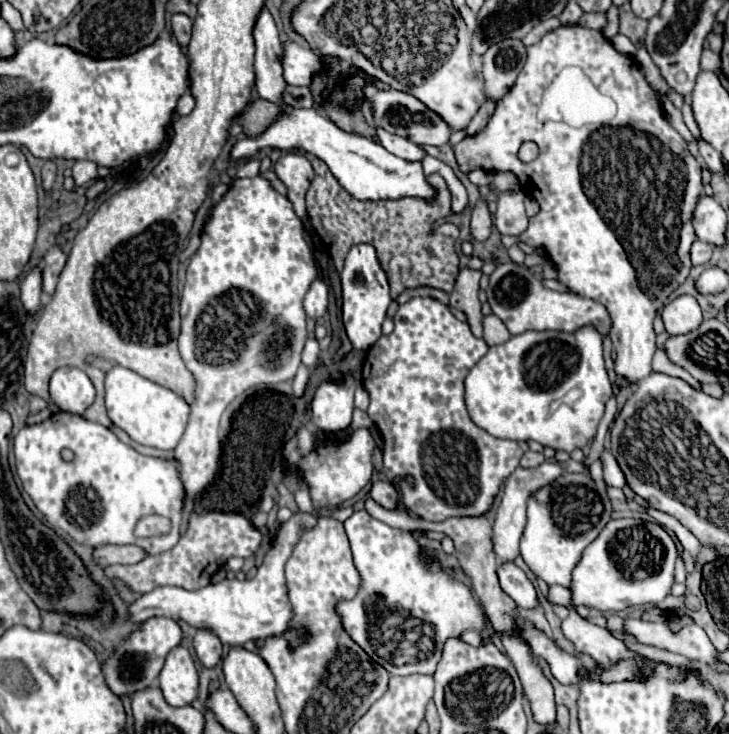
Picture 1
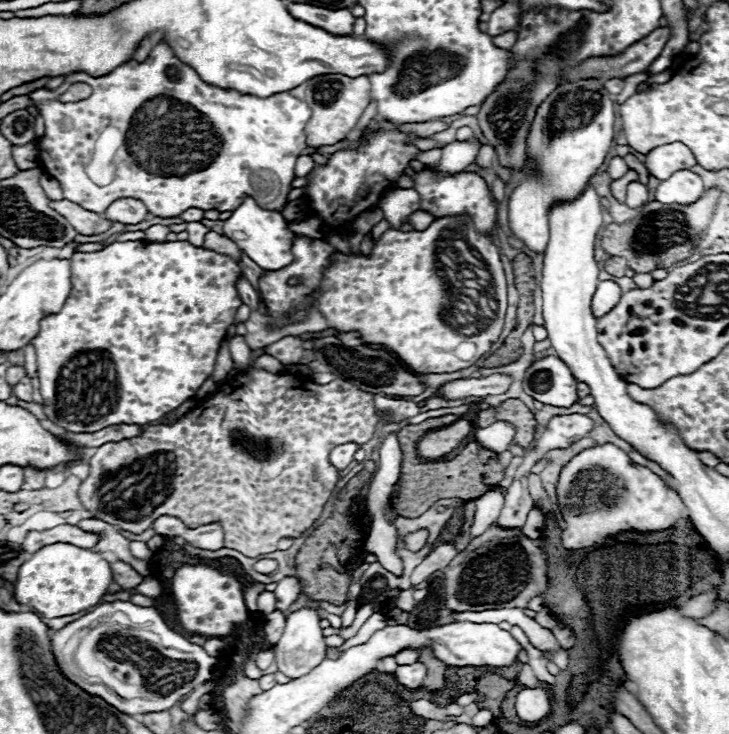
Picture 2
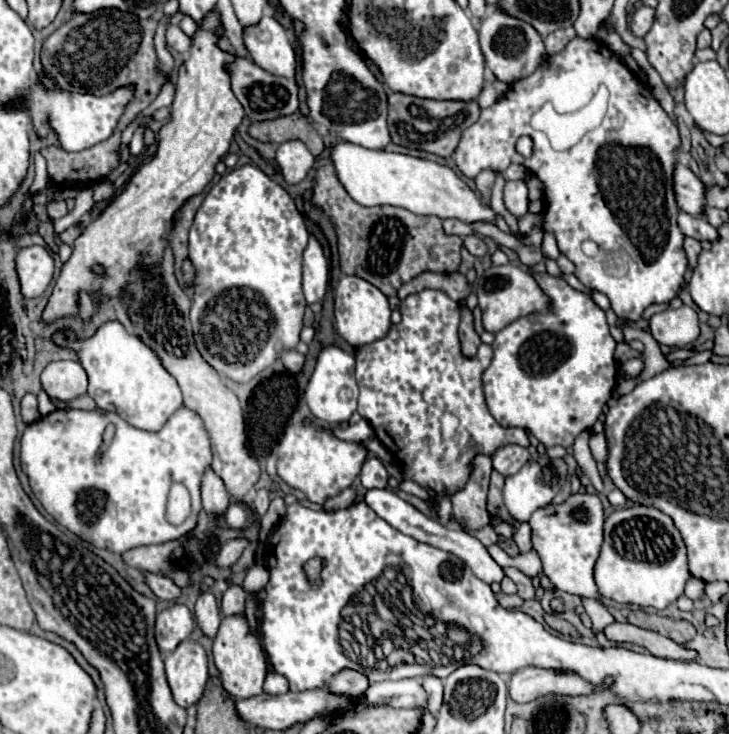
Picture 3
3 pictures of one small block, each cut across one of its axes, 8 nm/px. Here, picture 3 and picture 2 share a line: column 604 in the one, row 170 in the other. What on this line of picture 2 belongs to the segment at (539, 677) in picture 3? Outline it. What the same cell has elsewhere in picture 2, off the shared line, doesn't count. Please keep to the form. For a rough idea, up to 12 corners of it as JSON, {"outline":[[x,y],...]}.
{"outline":[[678,170],[656,188],[662,204],[694,204],[702,178]]}

